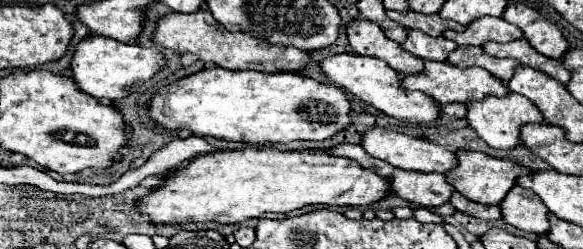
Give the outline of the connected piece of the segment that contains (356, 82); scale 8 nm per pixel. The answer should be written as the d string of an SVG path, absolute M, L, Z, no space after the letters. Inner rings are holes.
M338 53L338 55L330 55L322 61L318 61L322 73L326 75L326 79L346 91L350 91L352 95L356 95L358 99L362 99L364 103L372 105L374 109L396 117L400 121L418 121L418 123L428 123L434 121L440 113L438 105L424 93L420 91L408 91L400 85L400 75L394 73L392 67L388 67L386 61L376 59L376 57L364 57L364 55L354 55L354 53Z

